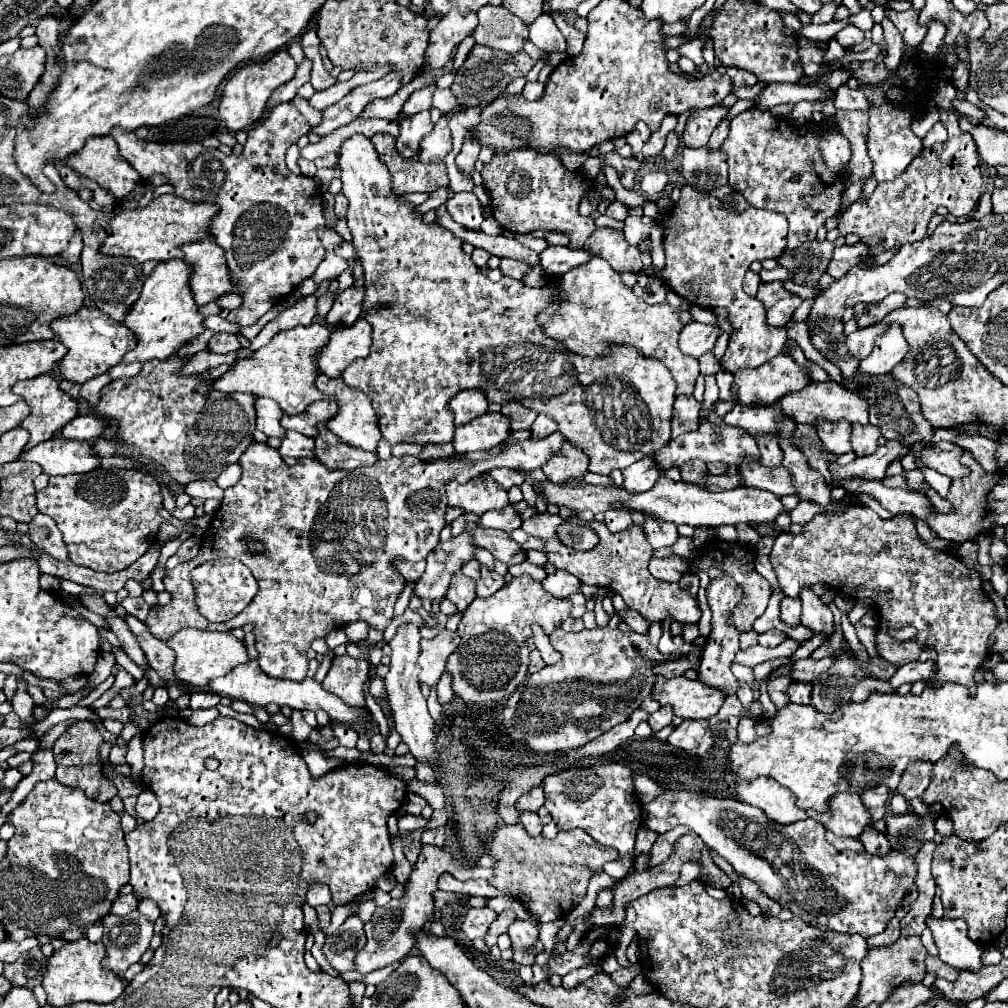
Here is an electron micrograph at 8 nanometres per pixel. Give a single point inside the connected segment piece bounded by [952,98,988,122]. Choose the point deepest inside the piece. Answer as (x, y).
(962, 106)

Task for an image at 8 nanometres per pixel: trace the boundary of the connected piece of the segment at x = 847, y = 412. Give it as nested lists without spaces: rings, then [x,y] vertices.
[[[830,380],[828,382],[812,382],[804,390],[788,392],[778,400],[778,404],[780,404],[782,412],[788,412],[788,416],[792,416],[792,420],[798,424],[814,424],[816,418],[826,418],[832,422],[838,422],[840,418],[844,418],[848,422],[868,424],[868,402],[864,398],[860,398],[856,392],[848,392]]]

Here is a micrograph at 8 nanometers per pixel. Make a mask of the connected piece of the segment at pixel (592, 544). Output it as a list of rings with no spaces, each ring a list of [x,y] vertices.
[[[564,522],[562,528],[558,528],[558,538],[562,544],[574,548],[574,550],[592,550],[596,548],[596,544],[600,540],[596,540],[596,534],[592,532],[592,528],[588,528],[588,524],[570,524],[570,522]]]

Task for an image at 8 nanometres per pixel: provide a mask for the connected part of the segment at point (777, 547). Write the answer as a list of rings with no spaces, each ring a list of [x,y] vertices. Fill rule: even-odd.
[[[854,504],[840,514],[818,514],[804,528],[806,532],[798,536],[780,532],[770,554],[778,584],[786,596],[796,598],[804,586],[820,582],[834,594],[846,594],[854,600],[872,600],[880,614],[880,626],[876,634],[876,648],[880,656],[900,666],[916,660],[924,646],[932,646],[938,652],[938,674],[934,686],[956,682],[970,688],[972,694],[976,692],[974,672],[988,656],[988,638],[998,626],[996,606],[984,594],[982,580],[976,570],[968,568],[946,552],[936,552],[922,546],[914,522],[908,514],[898,514],[892,520],[882,520],[870,508]],[[904,626],[914,626],[918,630],[918,638],[914,642],[898,642],[888,636],[888,630],[900,630]]]

